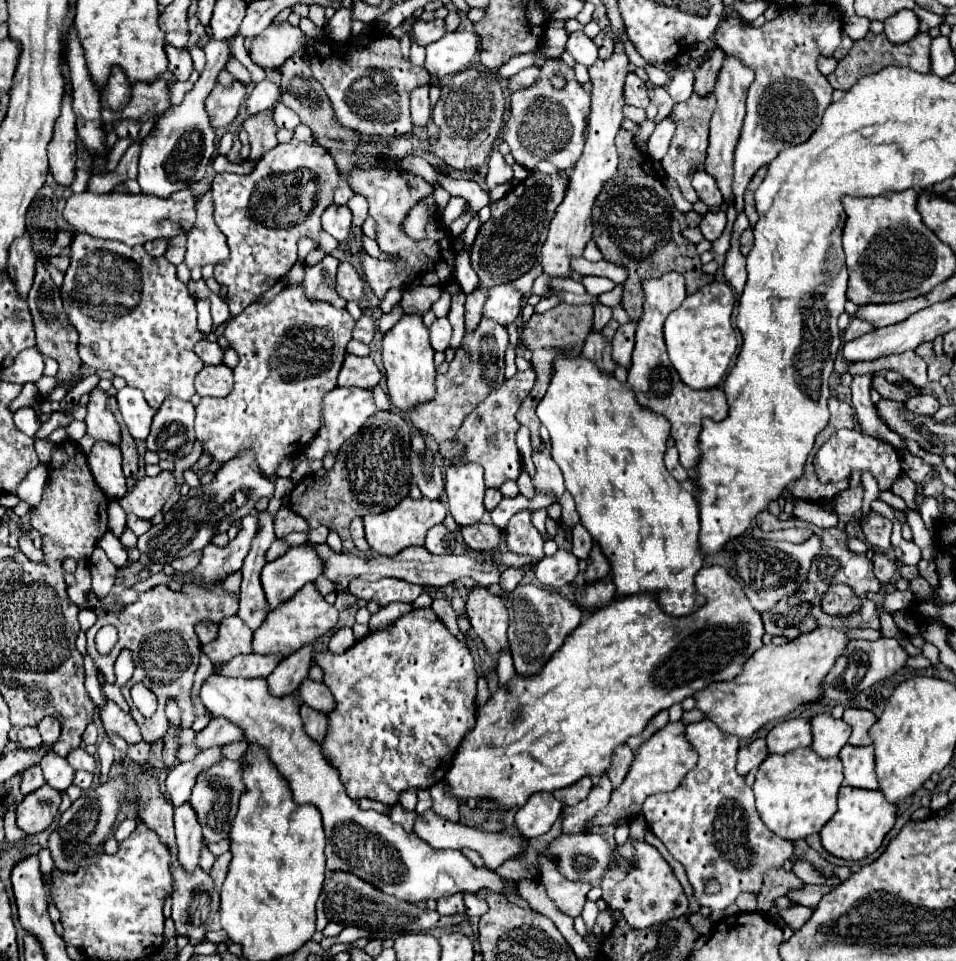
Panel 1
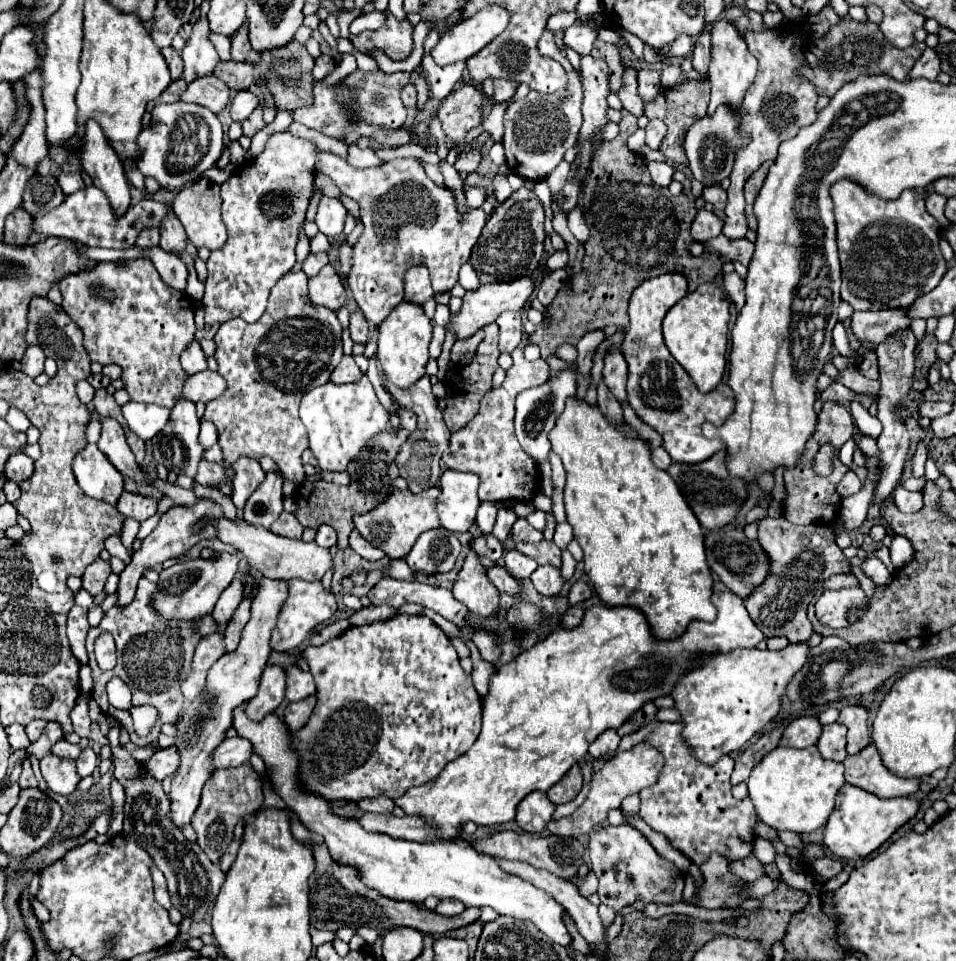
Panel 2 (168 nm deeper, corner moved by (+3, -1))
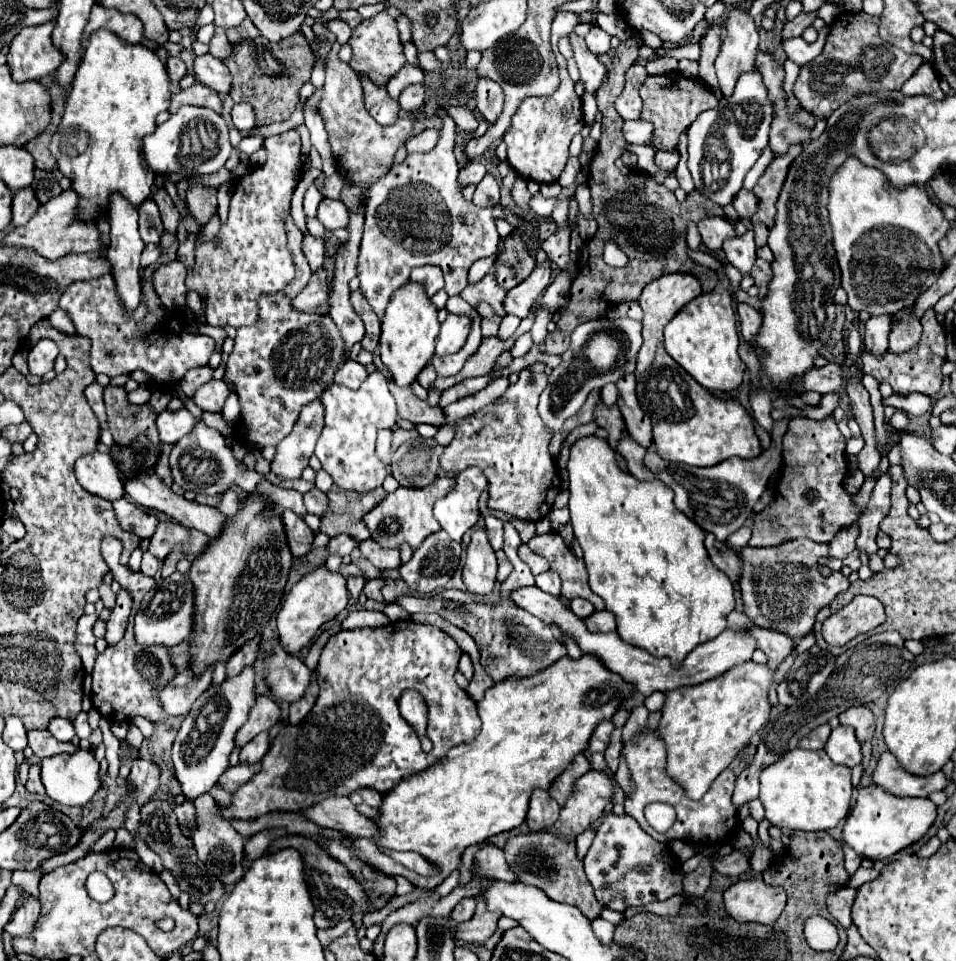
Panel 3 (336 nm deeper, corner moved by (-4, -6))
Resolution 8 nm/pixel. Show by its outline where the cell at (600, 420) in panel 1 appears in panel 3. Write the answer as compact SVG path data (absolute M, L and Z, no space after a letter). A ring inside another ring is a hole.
M587 435L577 439L571 449L569 449L569 461L567 461L567 471L569 471L569 511L571 511L571 525L575 531L575 537L583 549L583 559L589 571L589 587L593 593L597 593L603 601L605 601L605 609L611 611L615 615L617 621L617 633L623 641L637 645L641 649L647 649L651 655L655 657L669 657L675 665L679 665L683 661L683 657L687 657L687 653L691 649L695 649L699 643L705 643L713 637L717 637L725 627L727 627L727 615L733 611L735 607L735 597L733 597L733 583L727 579L727 575L723 575L723 571L719 571L711 559L707 559L707 549L705 549L705 531L697 525L691 523L691 519L687 519L687 515L683 515L675 503L673 503L673 495L671 489L665 483L659 483L659 479L653 481L639 481L635 479L629 471L619 467L617 461L617 451L609 447L609 443L605 439L599 439L595 435Z

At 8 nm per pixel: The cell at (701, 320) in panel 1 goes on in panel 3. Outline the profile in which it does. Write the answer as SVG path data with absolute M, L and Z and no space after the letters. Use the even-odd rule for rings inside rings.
M729 291L703 293L689 301L667 325L665 325L667 353L705 389L709 391L733 391L741 385L745 365L739 359L737 347L737 319L733 311L733 299Z

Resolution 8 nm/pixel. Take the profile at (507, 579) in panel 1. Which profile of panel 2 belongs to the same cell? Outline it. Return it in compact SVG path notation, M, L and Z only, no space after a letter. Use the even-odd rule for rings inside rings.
M516 548L508 550L506 556L504 556L504 560L506 560L508 572L514 574L516 578L528 578L528 576L538 568L536 560L532 560L530 556L524 556L524 554L518 552Z

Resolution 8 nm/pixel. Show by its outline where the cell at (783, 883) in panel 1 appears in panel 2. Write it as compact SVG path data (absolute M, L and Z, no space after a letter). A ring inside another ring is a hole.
M748 856L748 858L742 858L742 860L734 860L734 862L728 864L728 868L730 868L730 872L734 876L742 878L744 882L754 882L760 876L764 876L764 868L754 856Z

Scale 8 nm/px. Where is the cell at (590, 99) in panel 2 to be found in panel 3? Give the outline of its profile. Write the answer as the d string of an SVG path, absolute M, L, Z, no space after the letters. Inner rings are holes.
M571 33L569 39L571 39L571 47L573 47L573 53L575 53L575 61L577 61L577 67L579 67L585 89L587 89L587 93L595 95L597 89L601 87L603 79L607 77L607 69L597 59L597 55L587 51L583 37L577 37L577 35Z

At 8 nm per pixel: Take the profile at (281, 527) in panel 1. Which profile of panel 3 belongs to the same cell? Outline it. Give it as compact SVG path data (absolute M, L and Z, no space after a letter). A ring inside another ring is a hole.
M283 511L281 521L283 521L283 527L285 527L287 545L289 545L291 553L297 555L297 557L305 557L311 549L313 531L307 527L307 523L301 519L301 515L297 515L293 511Z

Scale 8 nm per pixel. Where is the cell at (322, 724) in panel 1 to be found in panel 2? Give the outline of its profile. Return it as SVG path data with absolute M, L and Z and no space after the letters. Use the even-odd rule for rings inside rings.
M308 696L300 702L292 702L286 706L284 710L284 722L288 726L288 730L300 730L300 726L304 726L304 722L308 722L312 710L316 704L316 696Z

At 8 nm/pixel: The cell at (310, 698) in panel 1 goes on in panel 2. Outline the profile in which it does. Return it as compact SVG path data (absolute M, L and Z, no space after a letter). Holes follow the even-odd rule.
M286 666L284 672L286 672L286 698L290 702L304 700L306 696L316 694L316 686L310 672L300 670L298 666Z

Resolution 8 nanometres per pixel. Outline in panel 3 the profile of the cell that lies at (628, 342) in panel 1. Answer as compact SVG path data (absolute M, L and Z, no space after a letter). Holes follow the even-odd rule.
M623 375L623 379L619 379L617 383L619 389L619 401L617 407L621 409L621 415L625 419L625 427L629 431L629 435L643 447L649 447L653 443L653 435L651 435L651 421L649 417L641 411L637 395L635 395L635 375Z

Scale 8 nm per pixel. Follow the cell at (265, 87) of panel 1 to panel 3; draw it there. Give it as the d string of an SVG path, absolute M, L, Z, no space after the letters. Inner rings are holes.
M237 103L231 111L231 117L233 117L233 125L239 131L249 131L255 127L255 111L249 103Z

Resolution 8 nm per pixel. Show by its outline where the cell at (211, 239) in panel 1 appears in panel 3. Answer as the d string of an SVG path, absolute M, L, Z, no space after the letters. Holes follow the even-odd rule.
M193 185L187 191L187 209L193 215L193 219L199 225L207 225L211 217L217 213L217 191L213 187L203 187L203 185Z

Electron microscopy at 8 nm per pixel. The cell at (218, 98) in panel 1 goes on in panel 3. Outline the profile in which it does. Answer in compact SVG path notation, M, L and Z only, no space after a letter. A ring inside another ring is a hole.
M195 83L185 91L175 91L171 95L171 107L169 113L175 113L181 105L197 105L197 107L209 107L215 113L221 113L223 101L217 91L211 91L211 87L203 83Z

